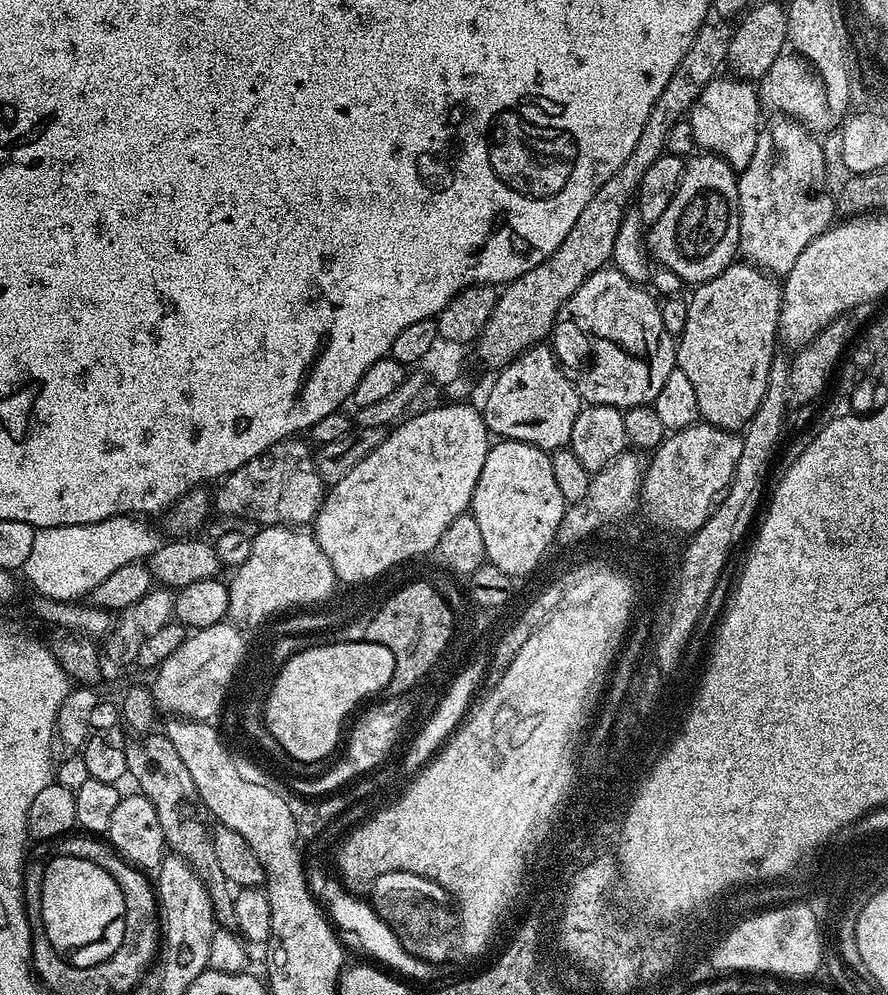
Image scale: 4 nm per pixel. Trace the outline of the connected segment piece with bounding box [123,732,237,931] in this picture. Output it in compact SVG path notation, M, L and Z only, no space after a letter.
M152 732L149 733L146 736L143 737L137 737L136 739L133 739L130 741L129 745L126 744L123 749L124 753L126 754L126 764L127 764L127 770L129 773L129 777L131 779L134 778L135 782L138 784L139 793L143 796L146 796L150 798L151 804L154 806L154 810L158 813L158 822L161 823L162 832L163 832L163 838L165 840L165 845L173 851L173 853L177 856L182 857L184 861L186 861L192 869L195 870L196 876L199 877L201 881L203 881L204 885L207 886L207 892L210 894L211 898L211 906L212 906L212 913L215 916L217 927L220 927L221 929L231 930L235 931L237 929L237 920L236 920L236 913L234 913L234 894L231 888L231 885L229 884L228 880L225 878L225 874L222 873L222 868L220 867L218 863L218 856L214 852L214 844L215 841L213 840L210 828L208 832L208 826L206 822L208 823L208 815L207 811L203 808L203 805L200 803L200 796L197 794L197 787L194 786L194 780L192 780L192 777L186 767L184 765L183 761L180 758L180 755L177 753L177 751L174 749L174 745L172 742L170 742L169 738L165 735L165 733L162 732Z

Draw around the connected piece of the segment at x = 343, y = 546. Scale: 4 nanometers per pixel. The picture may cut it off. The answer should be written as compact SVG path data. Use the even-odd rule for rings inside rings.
M444 402L441 408L409 415L389 431L386 442L382 442L378 450L366 454L346 478L327 489L314 521L314 535L337 581L350 586L357 580L363 585L411 556L431 553L446 526L469 511L474 486L478 486L478 474L482 474L482 466L486 466L490 433L483 415L468 406L464 402Z

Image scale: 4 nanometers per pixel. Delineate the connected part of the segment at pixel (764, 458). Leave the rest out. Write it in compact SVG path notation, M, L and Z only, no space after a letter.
M773 359L770 366L770 378L768 379L768 389L758 406L758 410L752 415L742 432L742 453L739 472L736 476L735 487L732 494L720 508L729 521L735 522L738 518L749 516L751 512L756 512L761 507L760 491L764 488L764 479L768 476L768 467L772 464L772 455L776 452L776 443L780 440L780 427L784 424L784 415L790 409L790 374L792 366L787 359Z

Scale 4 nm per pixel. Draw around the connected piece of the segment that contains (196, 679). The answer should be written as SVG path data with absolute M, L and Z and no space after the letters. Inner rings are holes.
M221 622L209 628L195 629L169 654L156 672L156 681L150 684L156 707L161 713L172 712L173 717L185 720L211 721L221 715L228 690L240 672L240 663L246 660L246 645L239 627Z

